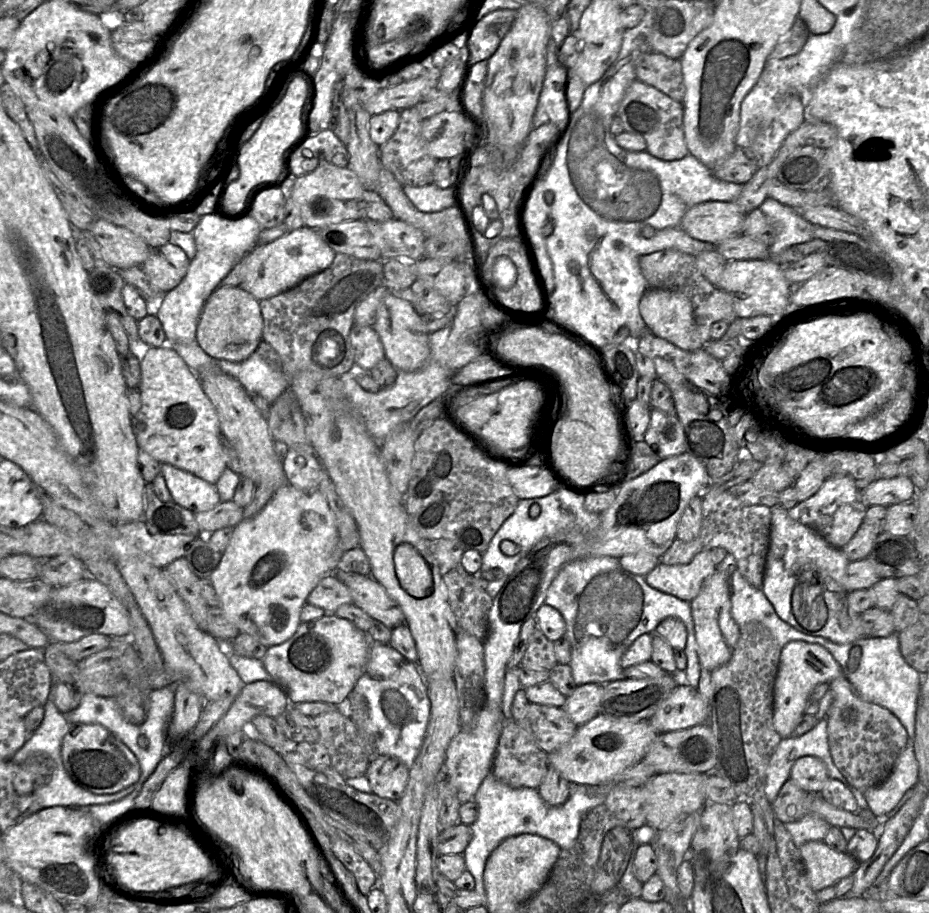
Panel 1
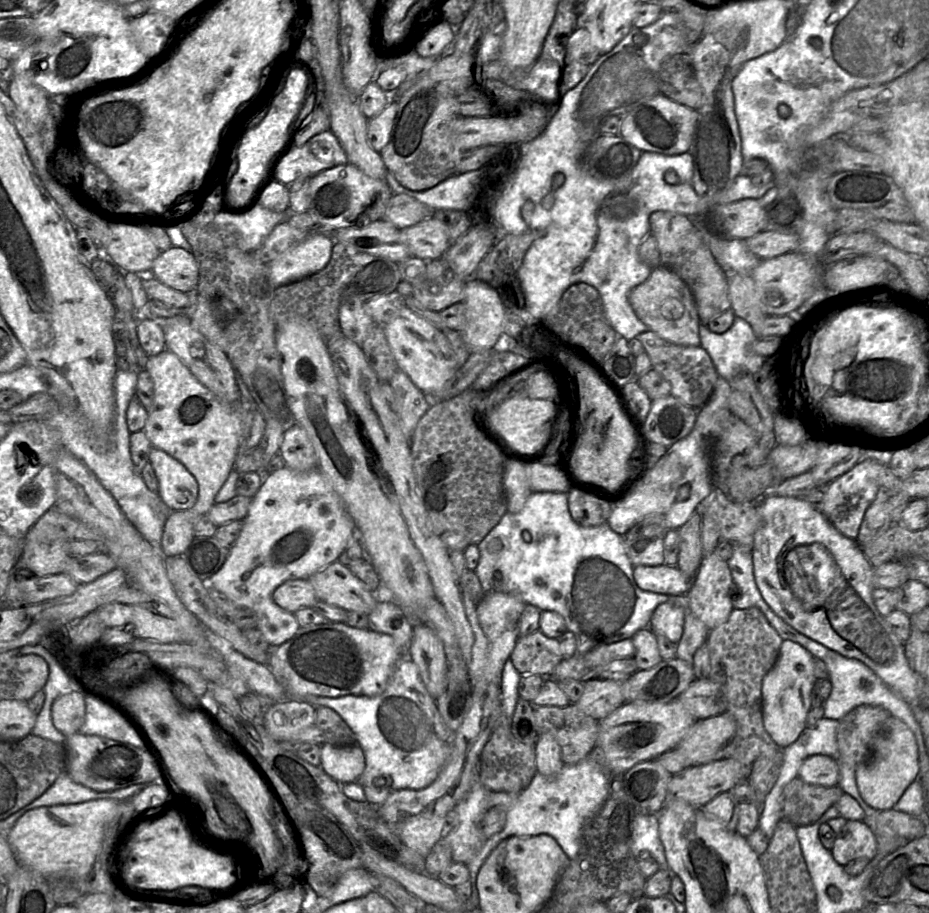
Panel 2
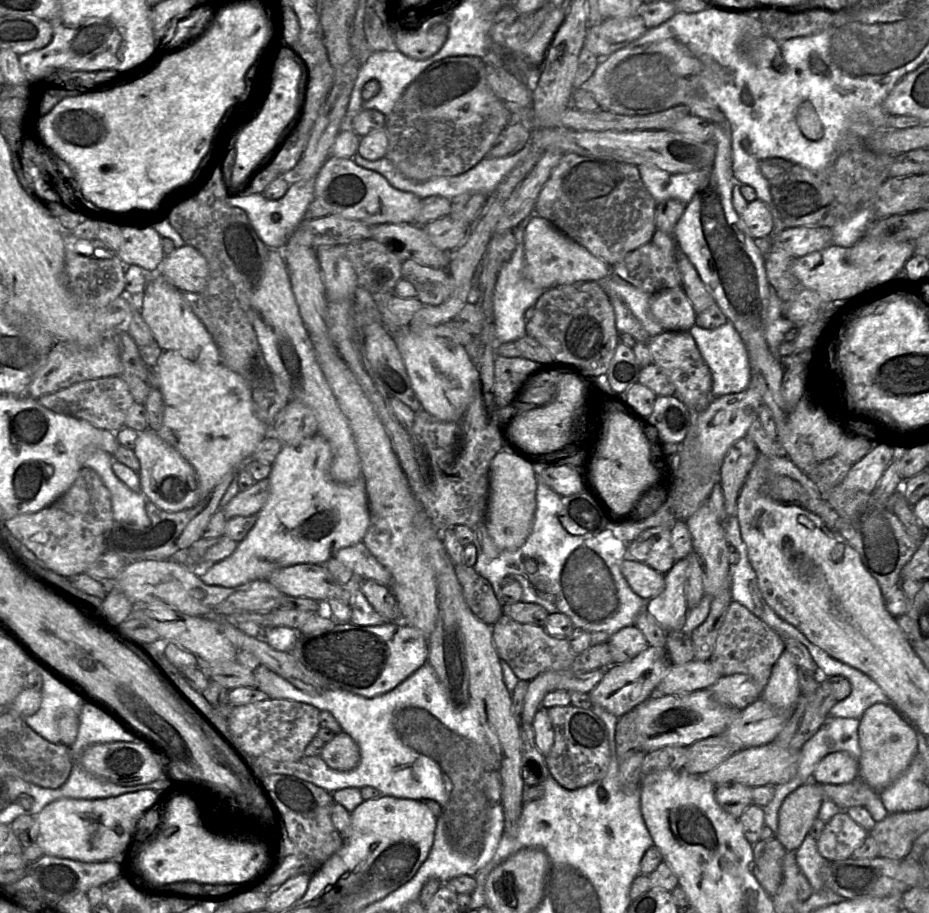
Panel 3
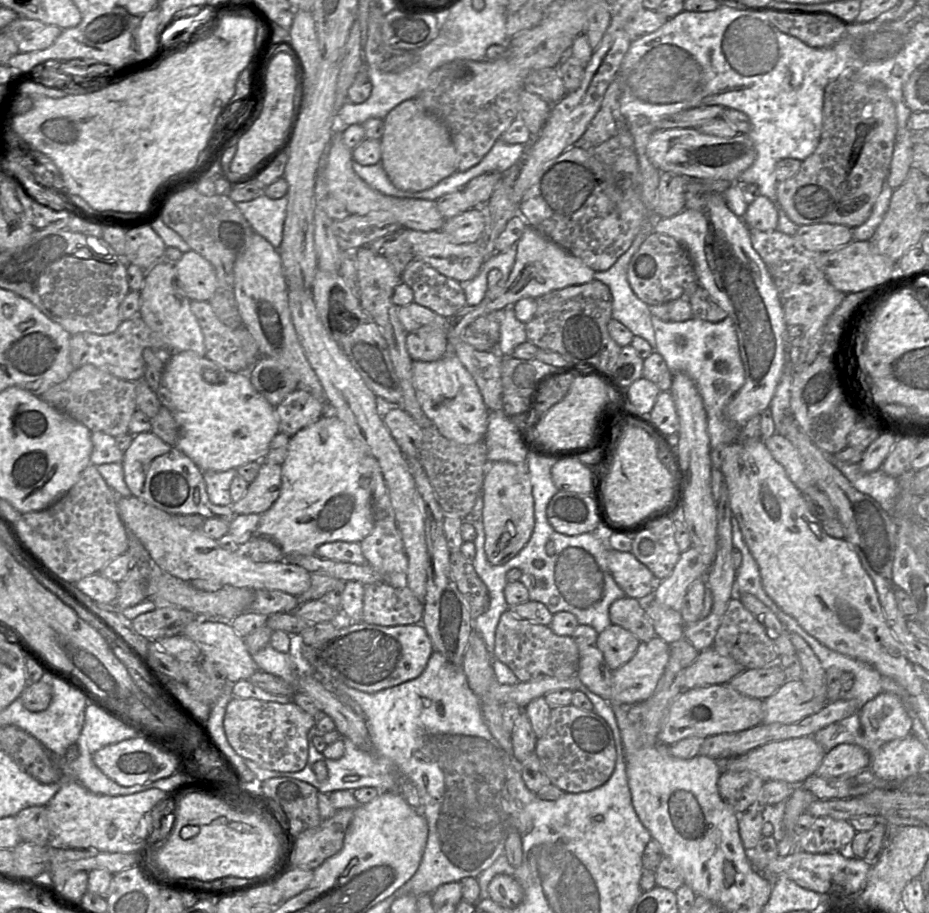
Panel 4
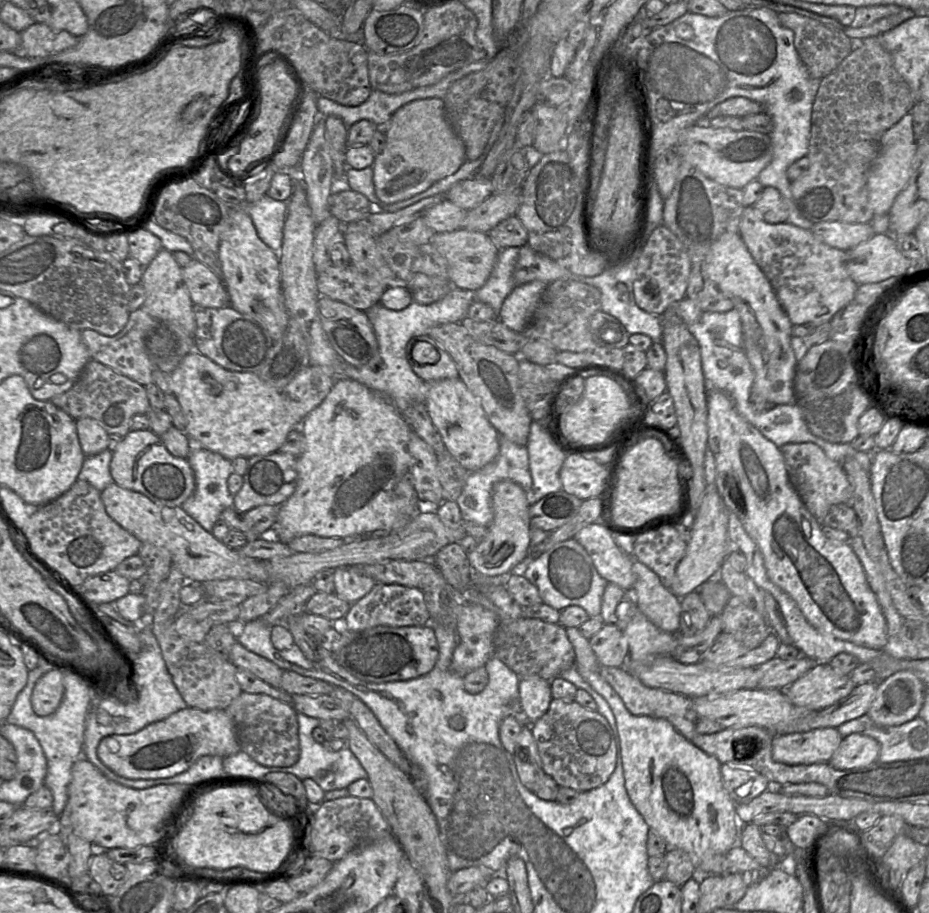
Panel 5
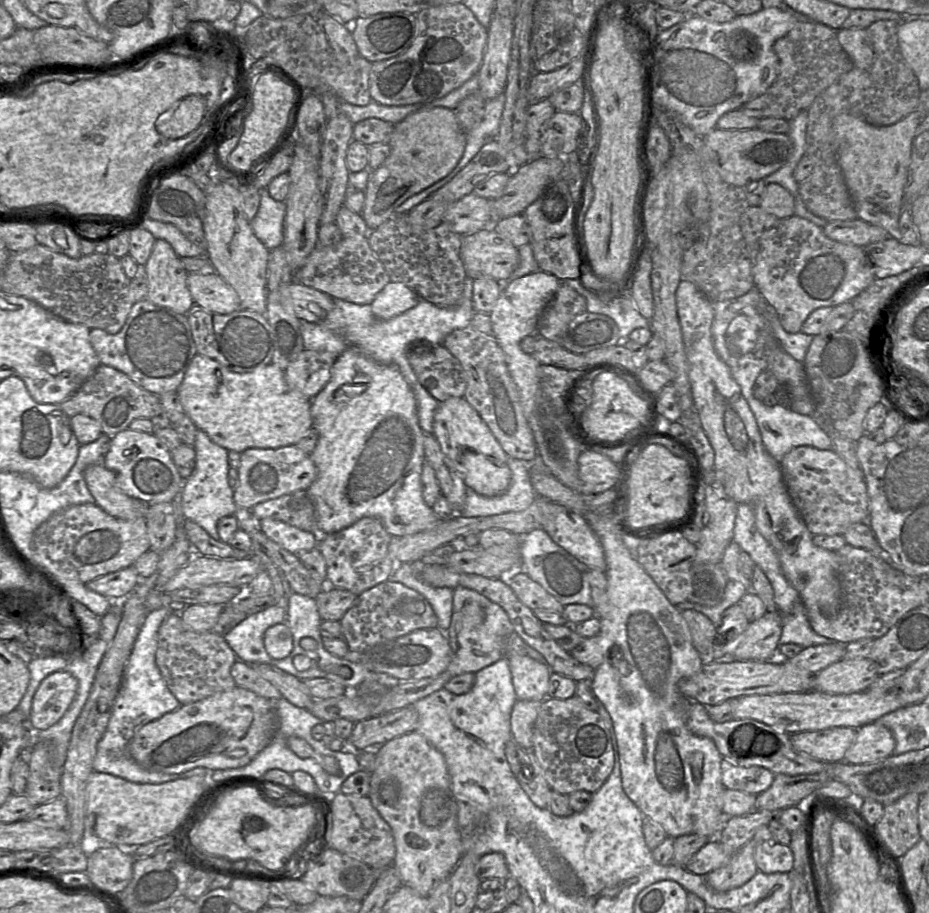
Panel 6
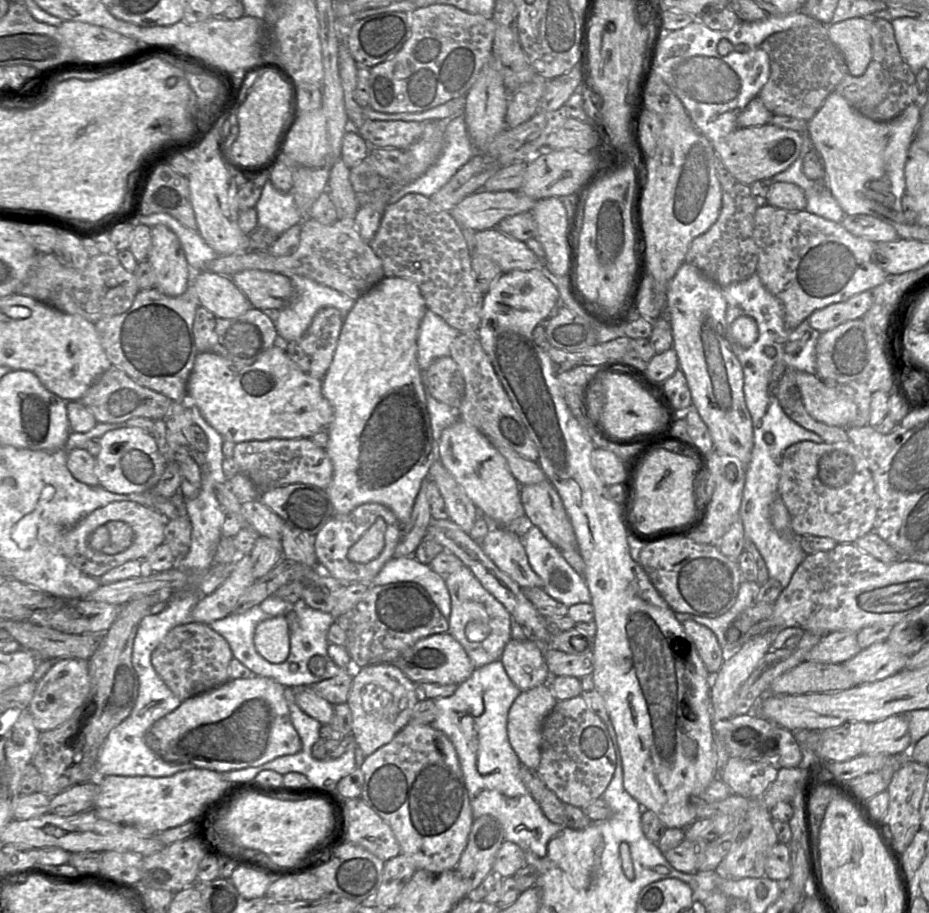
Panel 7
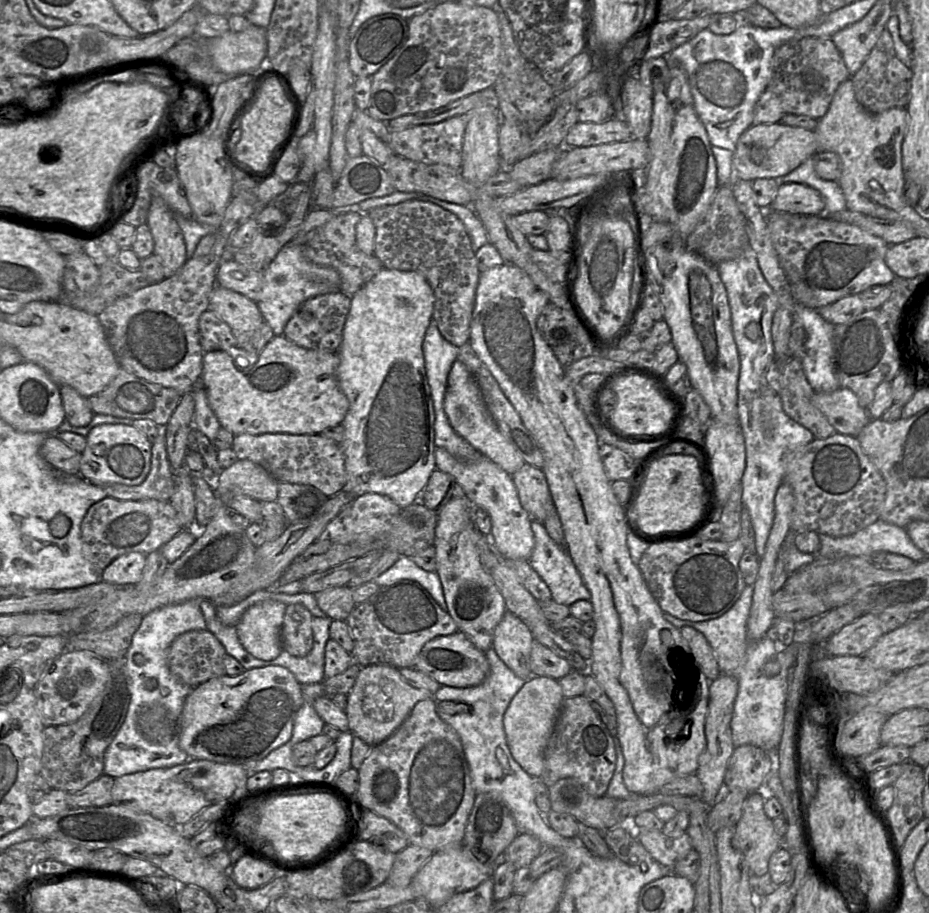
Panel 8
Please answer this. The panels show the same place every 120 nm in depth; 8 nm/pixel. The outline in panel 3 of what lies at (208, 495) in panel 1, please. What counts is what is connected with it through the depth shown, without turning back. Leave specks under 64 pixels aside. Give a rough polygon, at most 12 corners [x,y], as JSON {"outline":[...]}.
{"outline":[[155,431],[139,433],[141,492],[164,511],[200,501],[194,468]]}

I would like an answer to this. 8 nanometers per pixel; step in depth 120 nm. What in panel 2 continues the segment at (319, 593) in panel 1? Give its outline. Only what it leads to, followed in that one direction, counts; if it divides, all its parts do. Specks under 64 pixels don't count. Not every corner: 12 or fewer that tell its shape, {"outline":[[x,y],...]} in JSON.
{"outline":[[308,579],[285,581],[273,600],[294,614],[320,601]]}

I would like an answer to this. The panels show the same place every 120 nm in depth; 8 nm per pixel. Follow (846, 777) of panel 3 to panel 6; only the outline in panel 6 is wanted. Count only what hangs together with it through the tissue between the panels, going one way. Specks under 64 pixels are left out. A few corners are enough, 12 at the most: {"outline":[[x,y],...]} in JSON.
{"outline":[[878,723],[857,729],[844,762],[874,763],[893,755],[895,739]]}

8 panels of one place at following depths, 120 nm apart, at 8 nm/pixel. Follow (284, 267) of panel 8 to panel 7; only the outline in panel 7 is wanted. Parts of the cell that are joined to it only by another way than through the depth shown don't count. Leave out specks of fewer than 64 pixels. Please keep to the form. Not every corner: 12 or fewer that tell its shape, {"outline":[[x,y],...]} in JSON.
{"outline":[[290,277],[293,296],[265,310],[277,345],[303,336],[314,315],[335,307],[346,315],[355,300],[309,278]]}

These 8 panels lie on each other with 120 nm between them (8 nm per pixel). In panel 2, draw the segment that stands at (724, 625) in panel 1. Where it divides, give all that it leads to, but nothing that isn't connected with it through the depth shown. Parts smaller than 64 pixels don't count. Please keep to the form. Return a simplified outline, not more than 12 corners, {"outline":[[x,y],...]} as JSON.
{"outline":[[703,556],[686,596],[709,632],[733,609],[731,572]]}

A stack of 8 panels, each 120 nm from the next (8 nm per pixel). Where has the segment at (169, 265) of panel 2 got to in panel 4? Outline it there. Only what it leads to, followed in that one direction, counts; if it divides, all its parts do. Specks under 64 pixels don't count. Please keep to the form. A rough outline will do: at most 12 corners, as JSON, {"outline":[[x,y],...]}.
{"outline":[[199,253],[175,264],[179,288],[209,301],[217,288],[212,264]]}

